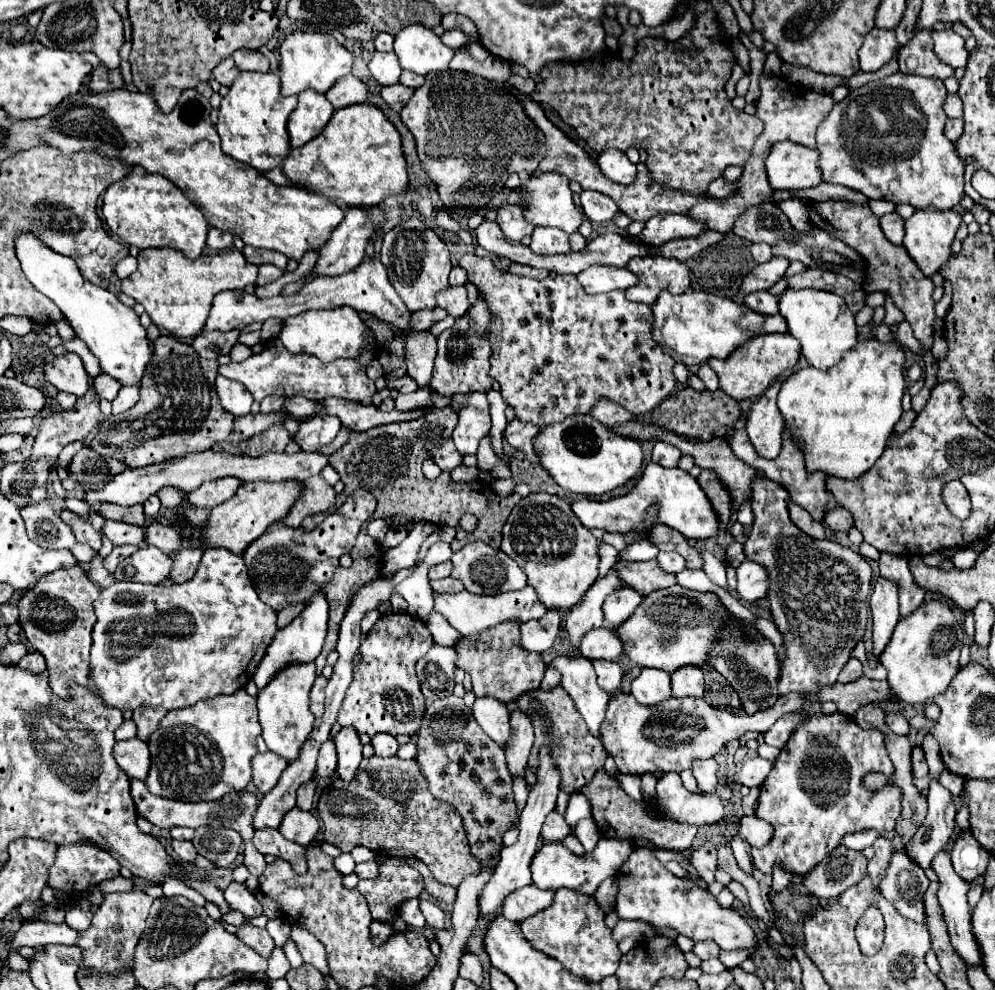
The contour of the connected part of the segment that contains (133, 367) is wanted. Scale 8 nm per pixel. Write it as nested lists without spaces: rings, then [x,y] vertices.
[[[19,234],[15,238],[15,254],[29,282],[57,304],[63,318],[73,328],[75,336],[81,338],[99,358],[101,368],[123,386],[139,384],[145,366],[153,356],[153,346],[145,338],[145,328],[139,324],[139,316],[133,312],[133,308],[123,306],[119,298],[107,288],[83,280],[77,264],[71,258],[51,250],[33,234]]]

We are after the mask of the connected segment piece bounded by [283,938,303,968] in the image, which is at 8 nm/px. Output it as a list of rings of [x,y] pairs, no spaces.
[[[291,938],[285,942],[283,950],[285,950],[285,954],[287,954],[291,966],[293,966],[293,968],[299,968],[301,962],[303,962],[303,958],[301,958],[301,954],[299,954],[299,950],[297,950],[297,946],[295,946],[295,942],[293,942]]]

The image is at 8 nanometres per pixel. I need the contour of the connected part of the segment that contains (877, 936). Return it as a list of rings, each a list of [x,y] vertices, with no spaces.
[[[871,906],[857,922],[857,942],[861,946],[861,952],[867,956],[877,954],[883,946],[883,936],[885,936],[883,916],[877,908]]]

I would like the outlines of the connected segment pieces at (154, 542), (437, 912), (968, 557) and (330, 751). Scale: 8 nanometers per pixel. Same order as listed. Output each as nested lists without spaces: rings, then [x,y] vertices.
[[[149,522],[145,528],[145,542],[151,546],[157,546],[165,554],[175,554],[181,550],[183,540],[173,526],[163,526],[159,522]]]
[[[421,900],[421,912],[423,912],[425,920],[429,924],[433,924],[435,928],[443,928],[445,926],[445,922],[443,922],[445,920],[445,914],[443,914],[443,910],[437,904],[427,902],[427,900]]]
[[[959,550],[951,560],[953,560],[955,568],[969,568],[977,560],[977,556],[979,556],[979,552],[975,552],[975,550]]]
[[[327,740],[321,750],[319,750],[319,758],[317,758],[317,776],[333,776],[337,766],[337,756],[335,756],[335,744],[331,740]]]

